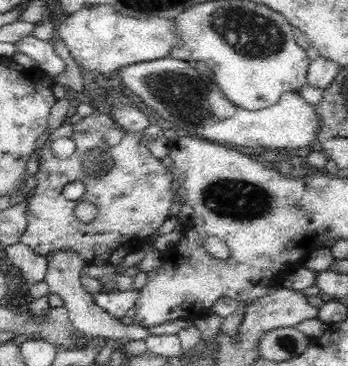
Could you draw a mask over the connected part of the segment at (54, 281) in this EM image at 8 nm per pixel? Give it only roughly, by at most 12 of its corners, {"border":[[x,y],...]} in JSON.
{"border":[[70,249],[46,256],[43,282],[63,298],[69,319],[88,339],[146,340],[92,302],[81,284],[86,262]]}

